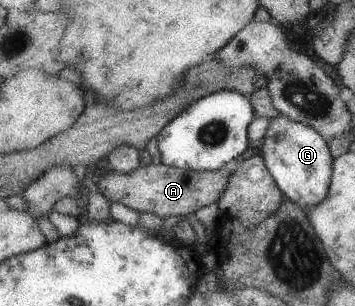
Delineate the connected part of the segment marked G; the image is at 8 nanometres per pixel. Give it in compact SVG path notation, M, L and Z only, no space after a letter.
M284 114L270 120L263 139L261 154L264 155L272 178L285 196L307 210L322 204L330 194L336 159L336 155L330 150L329 140L317 129L292 120Z

